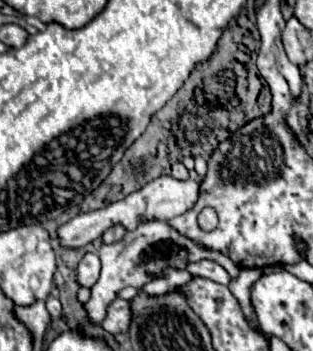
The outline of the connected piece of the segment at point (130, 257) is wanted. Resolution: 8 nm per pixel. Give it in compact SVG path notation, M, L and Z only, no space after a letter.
M144 220L144 222L140 222L138 228L128 230L122 240L112 242L112 244L102 244L98 254L100 254L100 260L102 260L102 274L100 274L100 280L92 286L92 296L86 302L86 310L88 310L88 314L94 322L104 320L106 306L108 306L108 302L112 302L116 298L120 288L124 288L124 286L142 288L144 284L152 282L154 278L164 278L166 276L164 268L186 270L186 266L192 264L192 262L212 260L212 262L218 262L230 274L230 278L236 280L238 274L240 274L240 268L228 256L200 244L198 240L182 236L168 222L162 222L162 220Z

